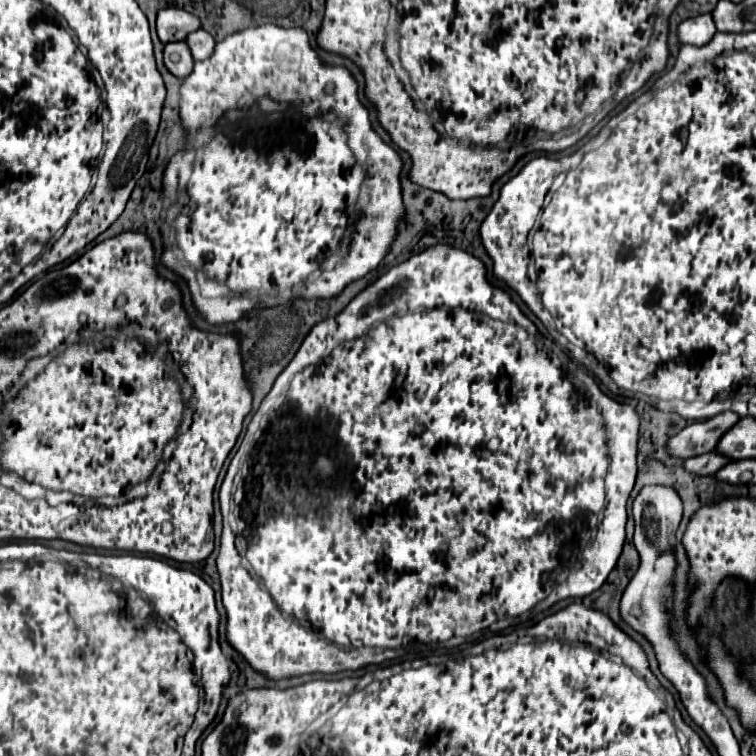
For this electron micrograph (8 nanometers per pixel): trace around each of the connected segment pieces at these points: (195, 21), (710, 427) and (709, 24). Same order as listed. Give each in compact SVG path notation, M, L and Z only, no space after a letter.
M165 8L157 14L157 34L161 42L181 42L189 32L199 30L201 20L195 14L189 14L181 8Z
M725 412L725 414L717 414L709 420L689 424L687 428L683 428L677 436L673 436L669 440L667 450L669 450L669 454L683 458L683 460L693 458L697 454L713 452L717 448L717 442L721 440L721 434L725 434L725 430L733 428L737 422L739 422L737 414Z
M699 14L695 18L685 20L679 26L679 40L683 44L701 46L701 44L707 44L715 36L715 32L717 32L717 28L713 26L713 16L711 14Z

